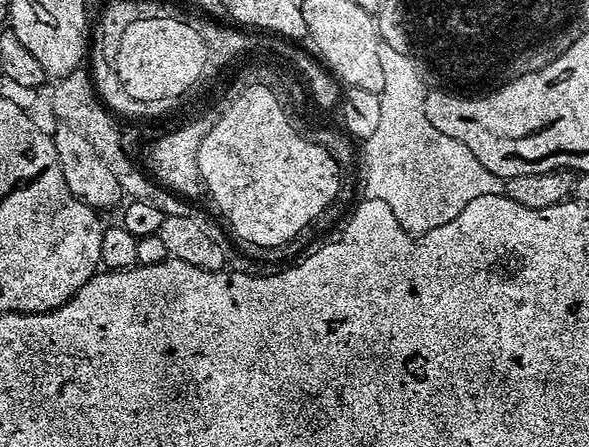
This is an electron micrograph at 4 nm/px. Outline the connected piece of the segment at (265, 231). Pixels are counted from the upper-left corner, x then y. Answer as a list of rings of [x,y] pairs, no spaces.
[[[250,88],[250,91],[245,92],[242,99],[234,104],[230,112],[226,113],[226,118],[222,120],[221,124],[218,124],[218,128],[215,128],[214,132],[210,130],[208,132],[210,133],[209,138],[205,137],[204,142],[200,142],[200,154],[198,155],[200,174],[206,183],[209,199],[214,199],[215,206],[222,211],[222,216],[230,223],[231,230],[246,244],[255,244],[258,248],[278,248],[281,244],[296,239],[337,198],[338,191],[342,188],[342,172],[338,169],[340,168],[340,160],[330,159],[325,152],[322,152],[321,148],[314,148],[314,145],[306,144],[306,141],[298,139],[298,136],[295,136],[291,131],[290,125],[286,124],[278,104],[275,104],[274,98],[270,92],[266,91],[266,88]]]

